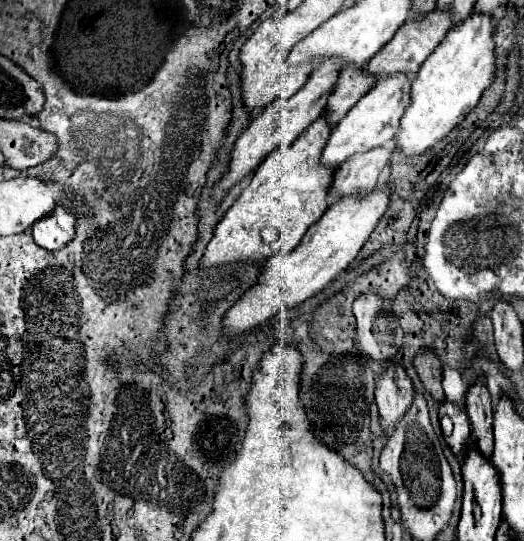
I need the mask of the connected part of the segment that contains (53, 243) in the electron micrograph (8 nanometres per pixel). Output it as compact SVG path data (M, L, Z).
M57 204L49 216L43 216L43 220L37 220L31 226L31 234L39 246L47 250L59 250L75 234L73 214L69 214L65 208Z

